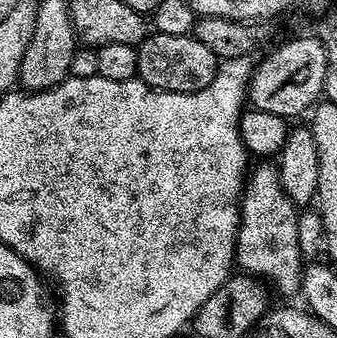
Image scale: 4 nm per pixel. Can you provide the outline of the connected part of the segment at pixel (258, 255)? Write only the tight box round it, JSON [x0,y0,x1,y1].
[236,160,301,295]

